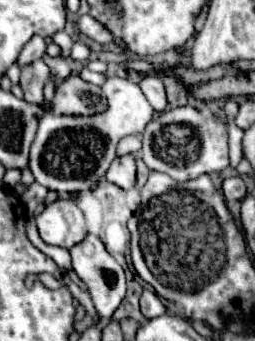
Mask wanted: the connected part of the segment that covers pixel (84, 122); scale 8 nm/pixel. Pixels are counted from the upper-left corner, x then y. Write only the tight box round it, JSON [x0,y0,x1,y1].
[29,77,153,191]

